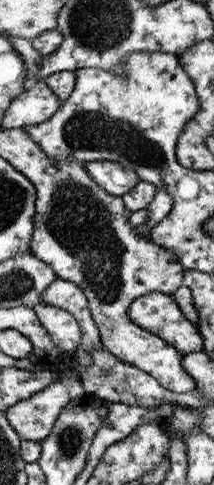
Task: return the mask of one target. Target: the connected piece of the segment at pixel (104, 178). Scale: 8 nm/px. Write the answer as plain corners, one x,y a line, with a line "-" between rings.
92,161
85,163
85,168
108,194
122,197
131,193
141,181
135,170
112,161

